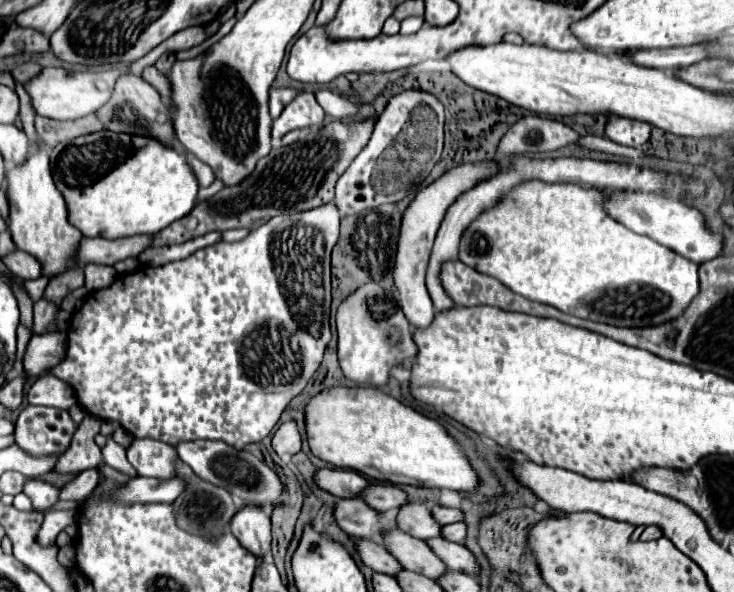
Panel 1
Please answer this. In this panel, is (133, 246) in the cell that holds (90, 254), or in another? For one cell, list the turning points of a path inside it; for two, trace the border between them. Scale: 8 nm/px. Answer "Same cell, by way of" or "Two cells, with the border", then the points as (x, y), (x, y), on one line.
Same cell, by way of (112, 247)

